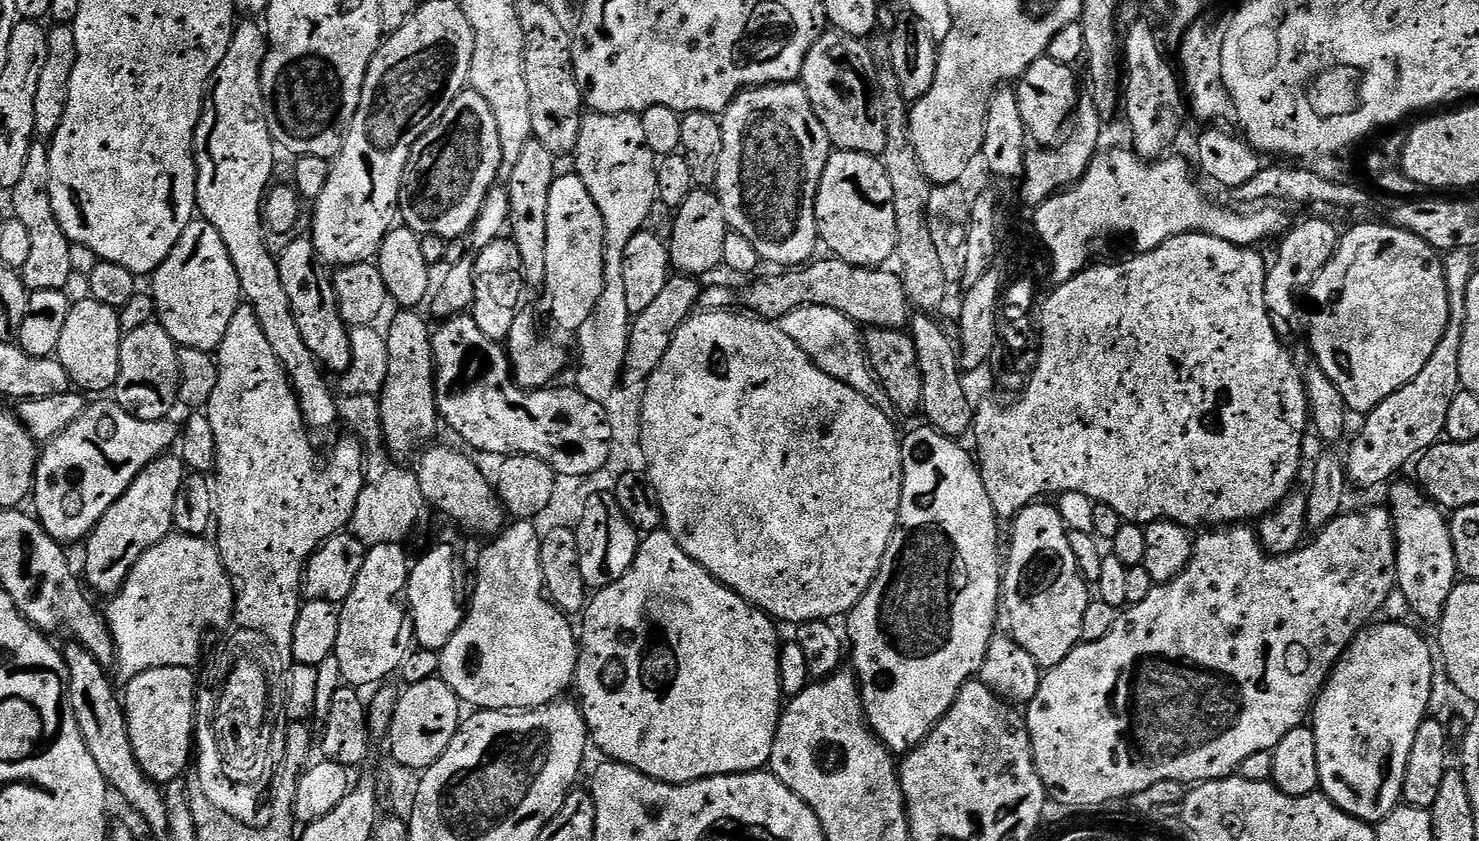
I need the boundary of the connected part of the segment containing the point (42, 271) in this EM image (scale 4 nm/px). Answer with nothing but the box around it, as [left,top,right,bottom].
[10,142,74,293]

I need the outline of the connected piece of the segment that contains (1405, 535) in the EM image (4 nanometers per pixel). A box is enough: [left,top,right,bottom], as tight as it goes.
[1390,479,1458,622]

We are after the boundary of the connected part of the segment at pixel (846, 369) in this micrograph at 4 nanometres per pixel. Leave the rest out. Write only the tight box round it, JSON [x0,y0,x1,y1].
[779,306,897,417]

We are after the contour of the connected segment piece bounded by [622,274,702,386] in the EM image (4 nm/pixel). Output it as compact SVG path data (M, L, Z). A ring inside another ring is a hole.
M683 274L669 275L666 287L662 289L662 294L658 294L658 299L648 309L642 310L642 314L634 317L630 324L626 346L626 362L622 377L625 385L643 385L654 374L654 370L658 370L662 358L666 358L666 350L670 350L672 337L699 305L701 291L702 284L697 277Z

